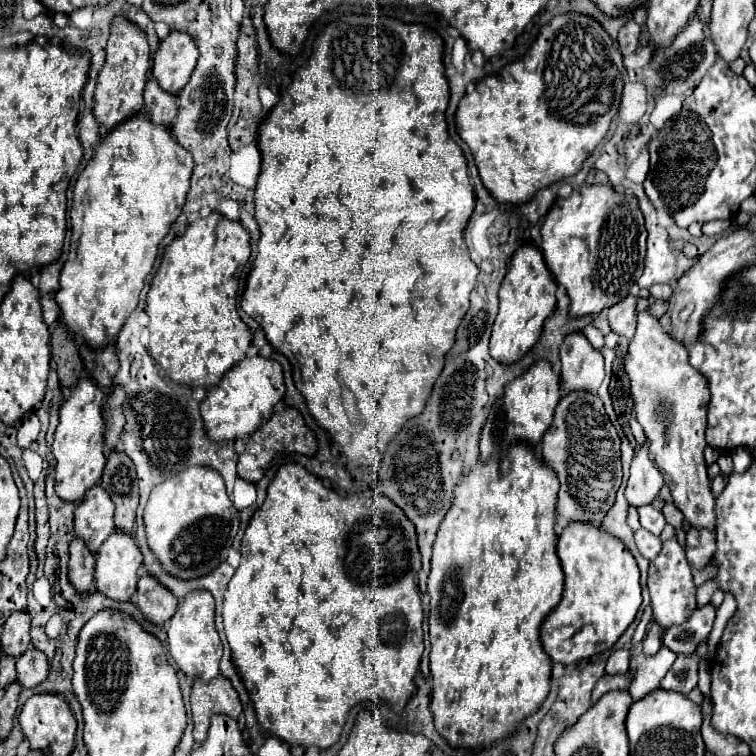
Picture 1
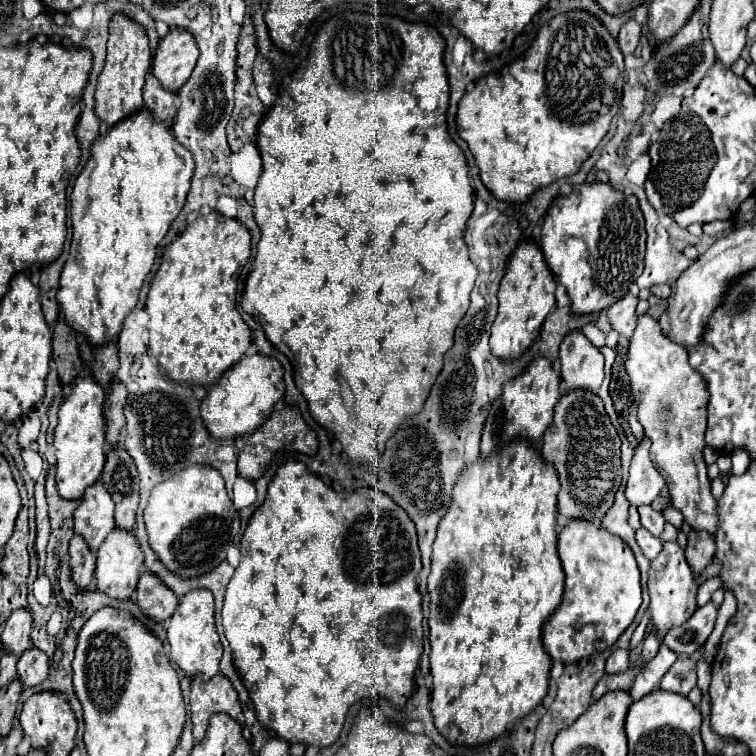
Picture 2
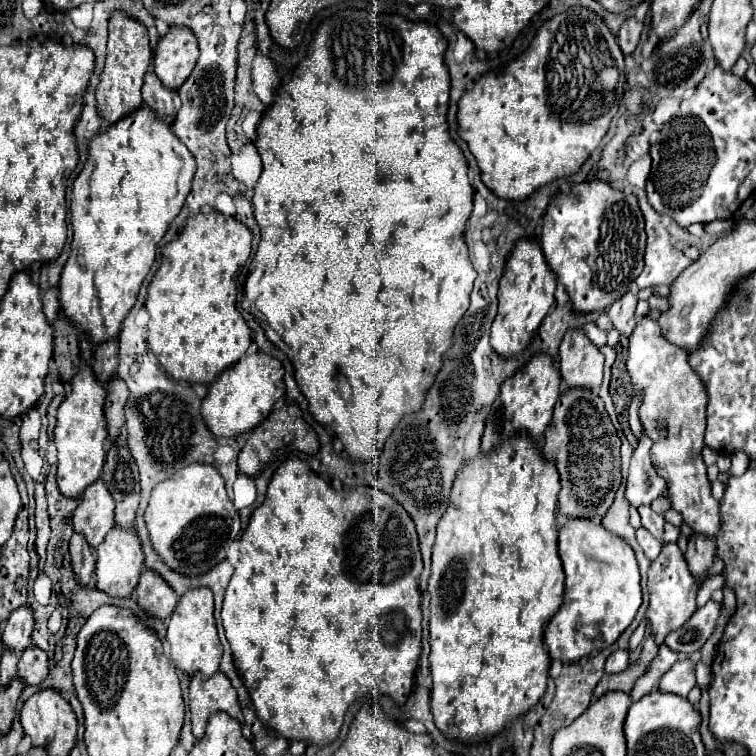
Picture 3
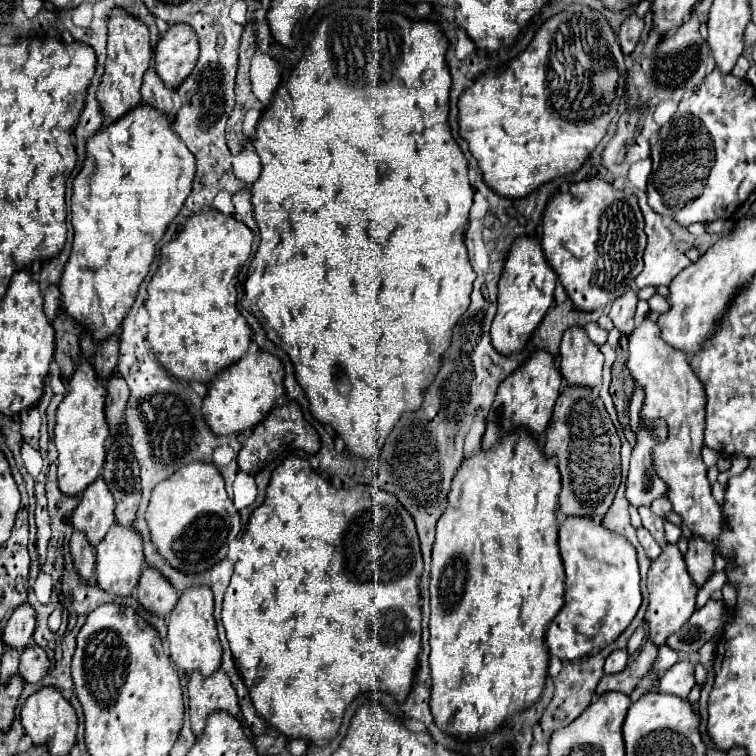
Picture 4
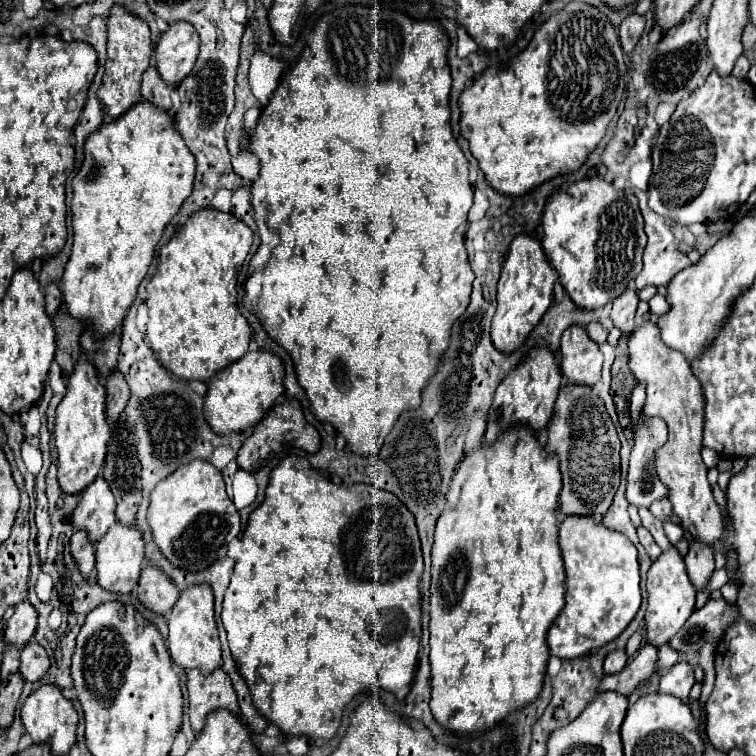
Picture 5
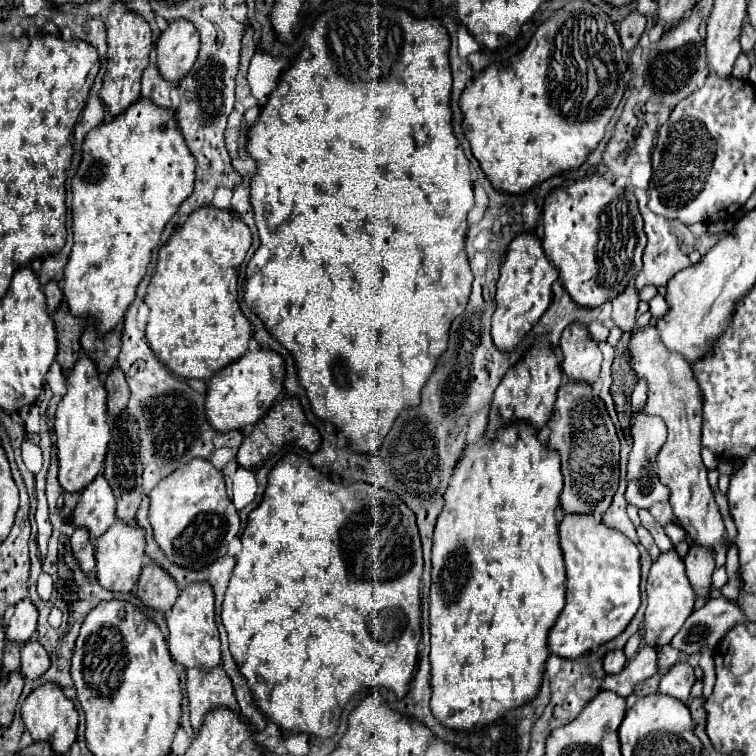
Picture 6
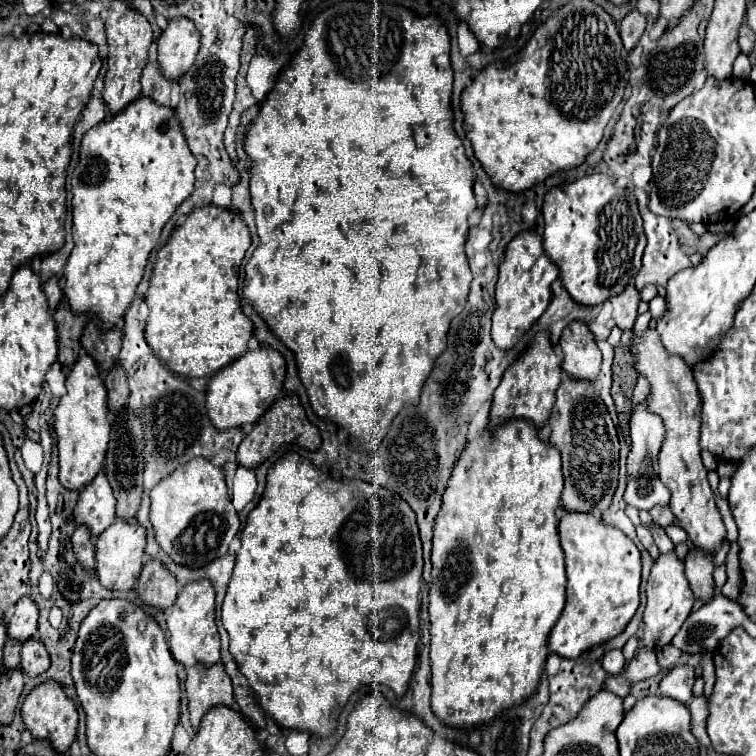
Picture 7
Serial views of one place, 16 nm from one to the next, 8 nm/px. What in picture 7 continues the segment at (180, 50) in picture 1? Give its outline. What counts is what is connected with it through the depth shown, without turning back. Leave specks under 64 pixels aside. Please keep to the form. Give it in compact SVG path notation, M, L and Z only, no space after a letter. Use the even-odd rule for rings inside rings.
M188 18L170 20L158 38L158 64L166 78L178 80L194 62L200 48L200 32Z

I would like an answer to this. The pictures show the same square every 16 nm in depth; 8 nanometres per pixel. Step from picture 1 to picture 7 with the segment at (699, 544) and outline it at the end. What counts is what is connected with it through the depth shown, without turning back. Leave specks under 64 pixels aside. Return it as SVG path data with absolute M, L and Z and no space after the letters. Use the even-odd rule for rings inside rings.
M692 548L684 560L686 566L686 578L690 582L692 594L696 600L706 604L714 598L714 578L712 578L712 558L704 556L698 548Z

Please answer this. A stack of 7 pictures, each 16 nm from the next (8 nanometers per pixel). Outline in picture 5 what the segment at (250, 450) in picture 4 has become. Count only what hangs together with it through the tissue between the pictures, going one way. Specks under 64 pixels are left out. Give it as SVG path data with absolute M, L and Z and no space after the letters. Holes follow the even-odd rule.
M286 398L284 402L276 404L272 408L272 412L268 412L268 416L264 416L264 420L260 420L260 424L254 426L252 434L244 440L244 444L238 450L238 458L236 458L238 466L242 470L252 470L254 472L254 470L258 470L264 464L264 460L270 454L278 452L282 444L298 446L298 448L302 448L302 450L306 450L310 454L314 454L320 448L320 434L318 434L318 430L312 424L306 422L304 412L302 412L302 408L300 408L296 398Z

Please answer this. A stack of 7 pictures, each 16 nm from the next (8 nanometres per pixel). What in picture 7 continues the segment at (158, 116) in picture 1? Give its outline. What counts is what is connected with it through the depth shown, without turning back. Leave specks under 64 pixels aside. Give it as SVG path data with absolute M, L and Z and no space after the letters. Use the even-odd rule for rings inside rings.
M148 60L148 64L142 70L142 94L154 98L158 104L170 106L170 90L172 90L172 84L160 72L158 62Z

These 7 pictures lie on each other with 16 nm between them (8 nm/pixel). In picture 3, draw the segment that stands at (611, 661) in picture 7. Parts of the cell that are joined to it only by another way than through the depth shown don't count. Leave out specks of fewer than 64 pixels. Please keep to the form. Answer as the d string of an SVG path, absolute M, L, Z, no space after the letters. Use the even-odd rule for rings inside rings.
M616 650L606 660L606 674L622 672L628 666L628 650Z

